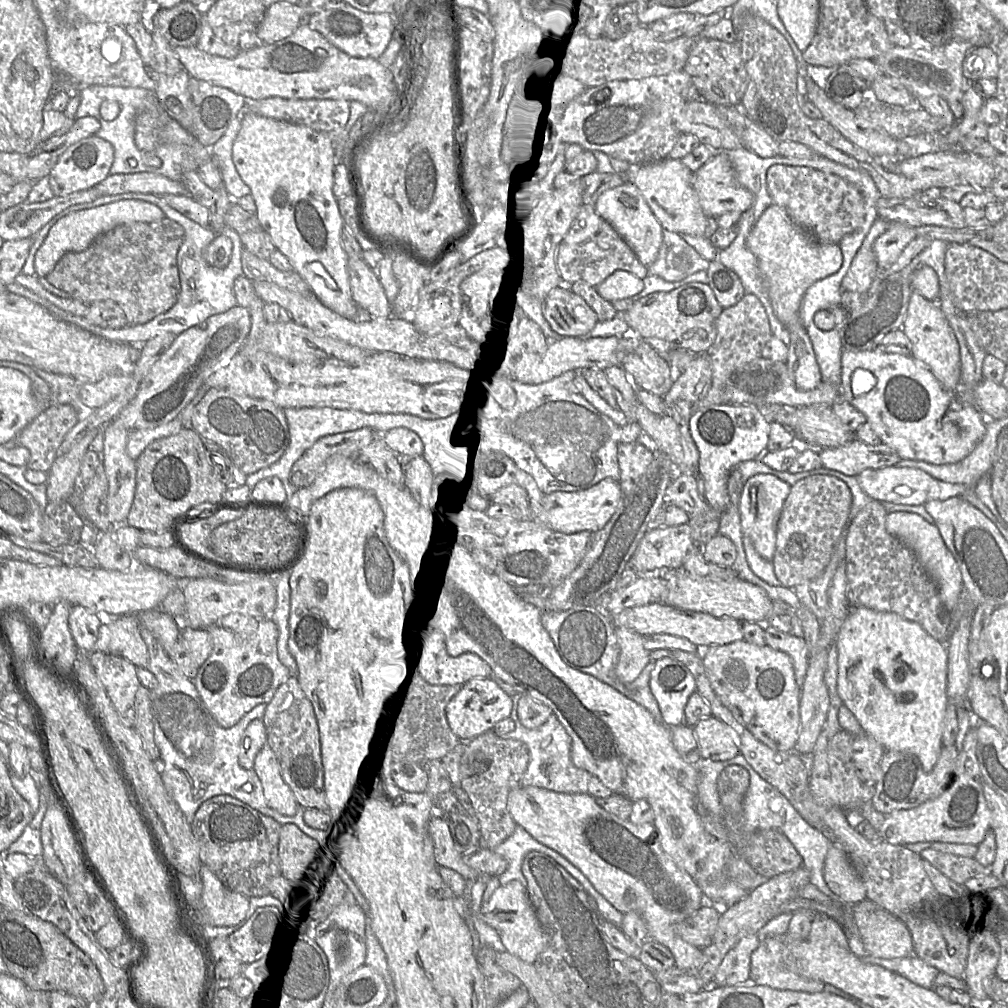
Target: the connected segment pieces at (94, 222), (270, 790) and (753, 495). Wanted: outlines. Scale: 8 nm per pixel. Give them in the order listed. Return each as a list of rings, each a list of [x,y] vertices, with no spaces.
[[[121,200],[107,205],[70,213],[58,220],[48,232],[34,258],[35,275],[46,278],[60,258],[67,252],[81,252],[102,233],[113,227],[134,222],[155,222],[165,214],[156,205],[141,200]]]
[[[268,743],[255,757],[253,770],[261,781],[267,806],[285,816],[295,815],[297,800],[283,780],[278,760]]]
[[[757,474],[750,477],[742,489],[739,503],[742,533],[751,539],[757,553],[767,561],[773,562],[776,526],[790,490],[791,486],[788,483],[771,474]]]

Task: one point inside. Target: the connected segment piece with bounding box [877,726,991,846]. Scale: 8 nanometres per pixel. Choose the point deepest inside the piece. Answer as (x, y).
(960, 814)

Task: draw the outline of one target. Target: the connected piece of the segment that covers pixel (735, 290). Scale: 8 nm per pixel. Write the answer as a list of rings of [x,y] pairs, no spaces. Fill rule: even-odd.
[[[718,259],[710,261],[706,273],[708,285],[723,309],[735,305],[746,294],[738,275],[726,268]]]

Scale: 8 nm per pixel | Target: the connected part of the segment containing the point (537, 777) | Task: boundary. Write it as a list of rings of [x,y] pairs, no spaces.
[[[518,695],[512,696],[512,710],[510,717],[514,721],[515,729],[502,738],[514,739],[526,744],[529,750],[529,763],[522,776],[520,786],[535,786],[557,793],[588,794],[588,783],[592,774],[576,767],[571,761],[571,738],[558,718],[552,713],[540,727],[528,729],[522,725],[517,714]]]

